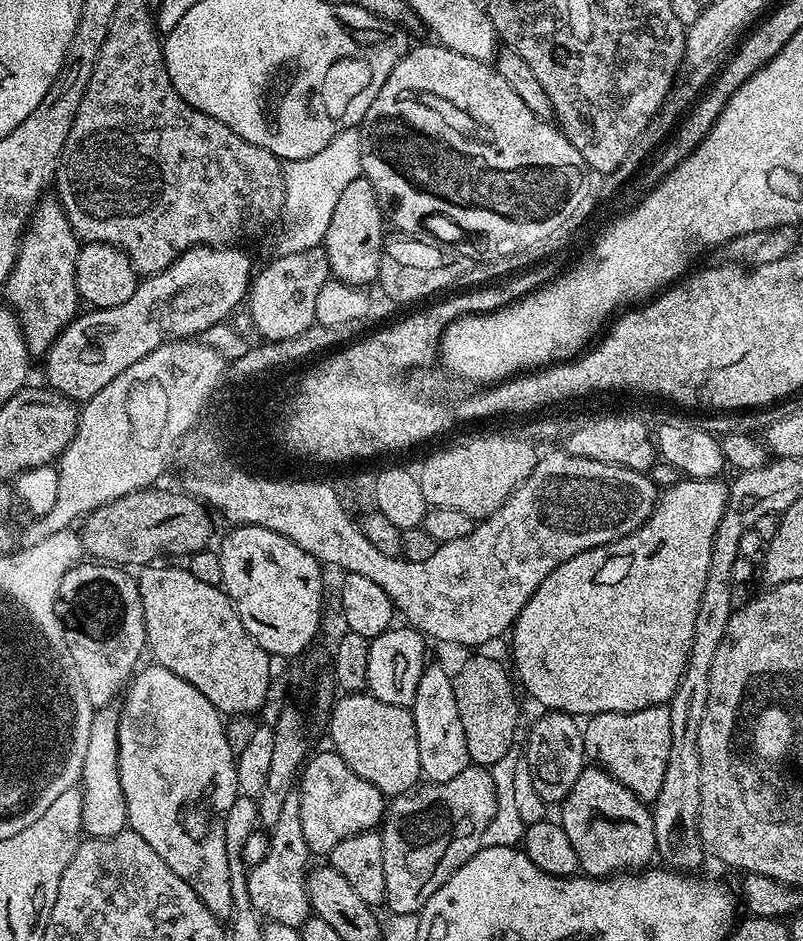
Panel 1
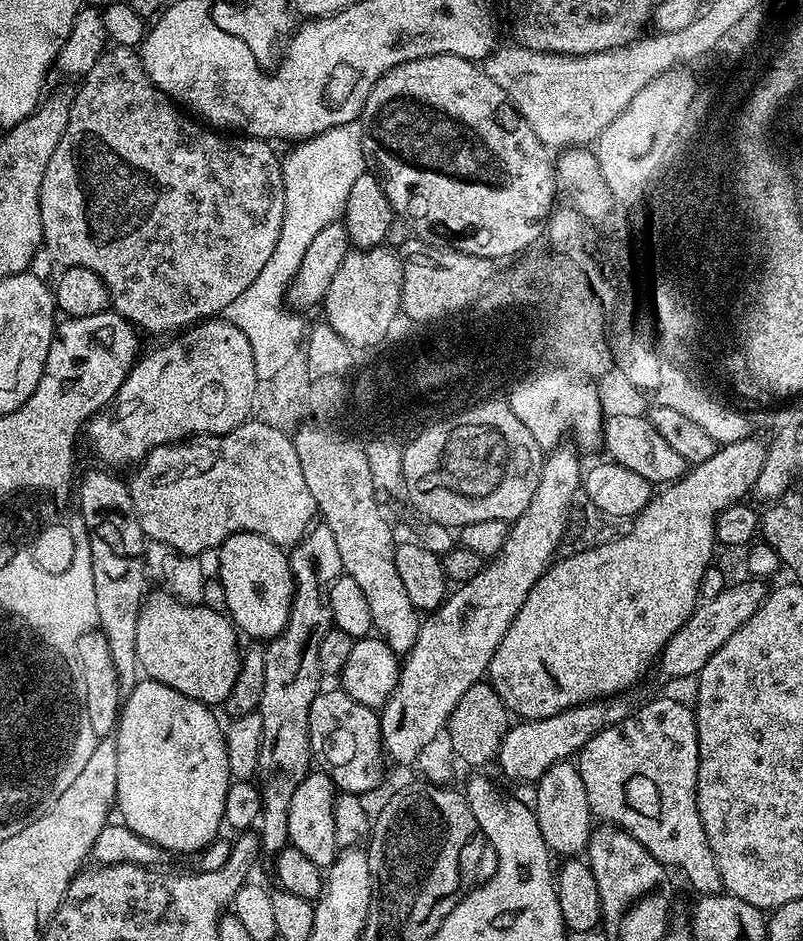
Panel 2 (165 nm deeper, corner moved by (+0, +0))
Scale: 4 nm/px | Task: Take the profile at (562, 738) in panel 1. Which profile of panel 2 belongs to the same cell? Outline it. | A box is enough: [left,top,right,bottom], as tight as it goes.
[535,759,594,858]

